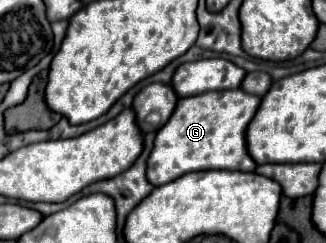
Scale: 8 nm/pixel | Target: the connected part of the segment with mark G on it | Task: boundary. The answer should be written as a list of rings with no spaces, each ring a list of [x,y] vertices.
[[[238,90],[204,92],[180,98],[166,126],[156,134],[154,150],[148,158],[148,180],[154,186],[168,184],[182,174],[196,170],[242,170],[254,172],[258,166],[246,148],[246,128],[260,106],[260,96]]]

